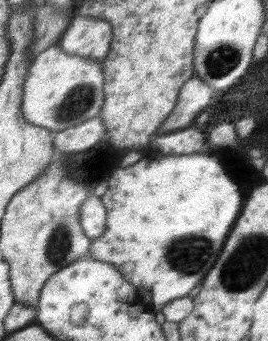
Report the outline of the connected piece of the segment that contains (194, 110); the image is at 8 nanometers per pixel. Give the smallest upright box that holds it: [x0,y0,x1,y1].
[156,76,214,135]

